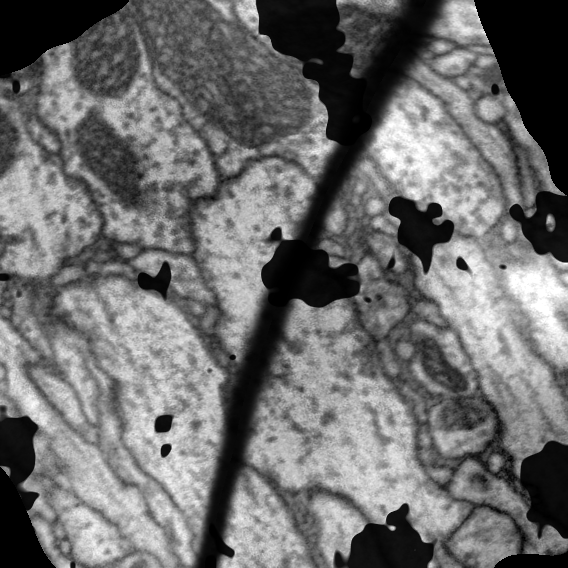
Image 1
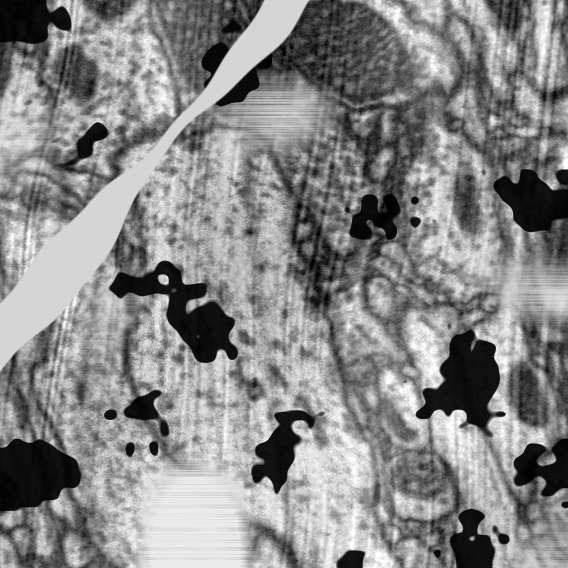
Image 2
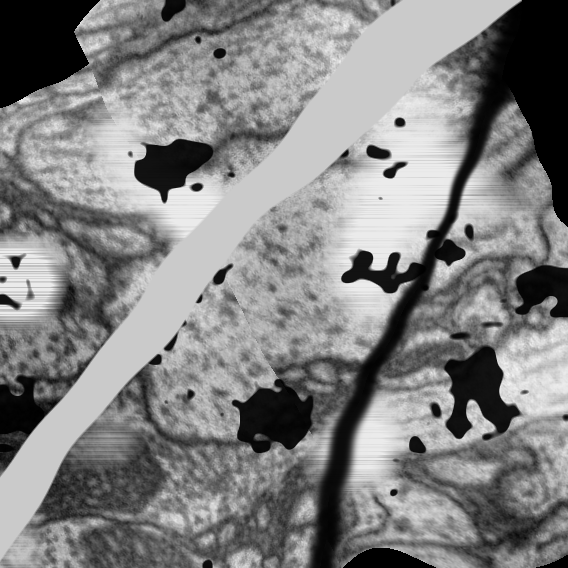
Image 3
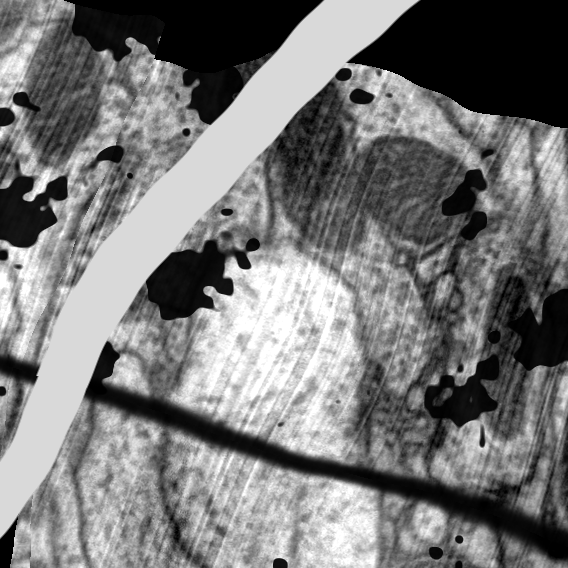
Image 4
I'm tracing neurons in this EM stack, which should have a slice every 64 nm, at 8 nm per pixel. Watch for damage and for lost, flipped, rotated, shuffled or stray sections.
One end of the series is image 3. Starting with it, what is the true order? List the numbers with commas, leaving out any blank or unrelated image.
3, 1, 2, 4

